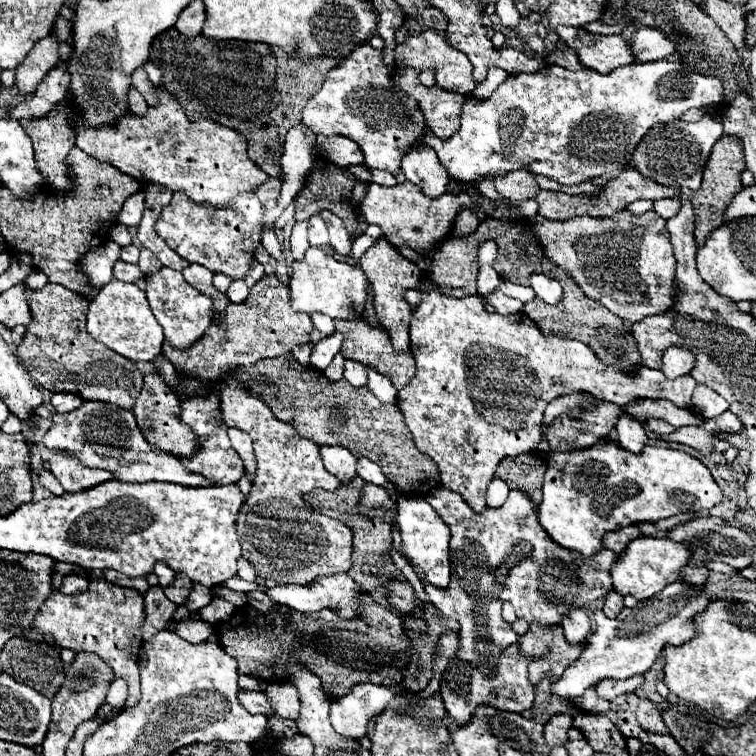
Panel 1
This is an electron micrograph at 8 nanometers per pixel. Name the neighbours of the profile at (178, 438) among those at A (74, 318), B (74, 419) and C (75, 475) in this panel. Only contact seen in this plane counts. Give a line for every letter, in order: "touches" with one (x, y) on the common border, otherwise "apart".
A: touches (138, 393)
B: touches (147, 437)
C: apart

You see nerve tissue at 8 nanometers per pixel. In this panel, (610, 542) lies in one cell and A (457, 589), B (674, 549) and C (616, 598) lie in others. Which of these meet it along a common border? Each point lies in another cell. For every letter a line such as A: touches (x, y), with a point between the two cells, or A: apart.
A: touches (610, 550)
B: touches (628, 543)
C: apart

